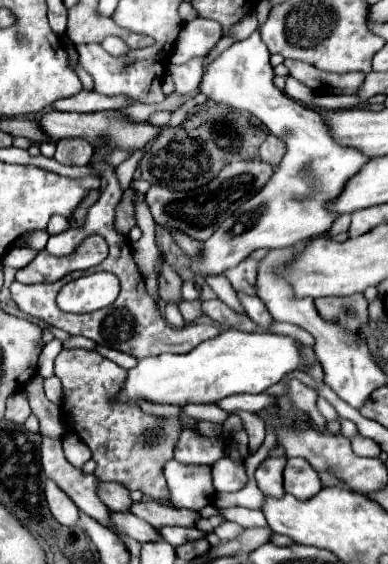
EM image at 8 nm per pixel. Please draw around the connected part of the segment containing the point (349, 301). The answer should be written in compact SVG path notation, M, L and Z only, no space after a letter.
M354 294L346 298L318 298L314 300L316 310L328 322L342 326L344 330L358 332L368 324L368 300L364 294Z

